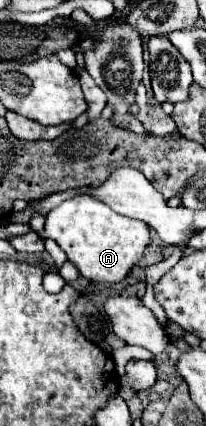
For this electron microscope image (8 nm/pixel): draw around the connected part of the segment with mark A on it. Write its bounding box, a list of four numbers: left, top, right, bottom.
[40,194,150,284]

